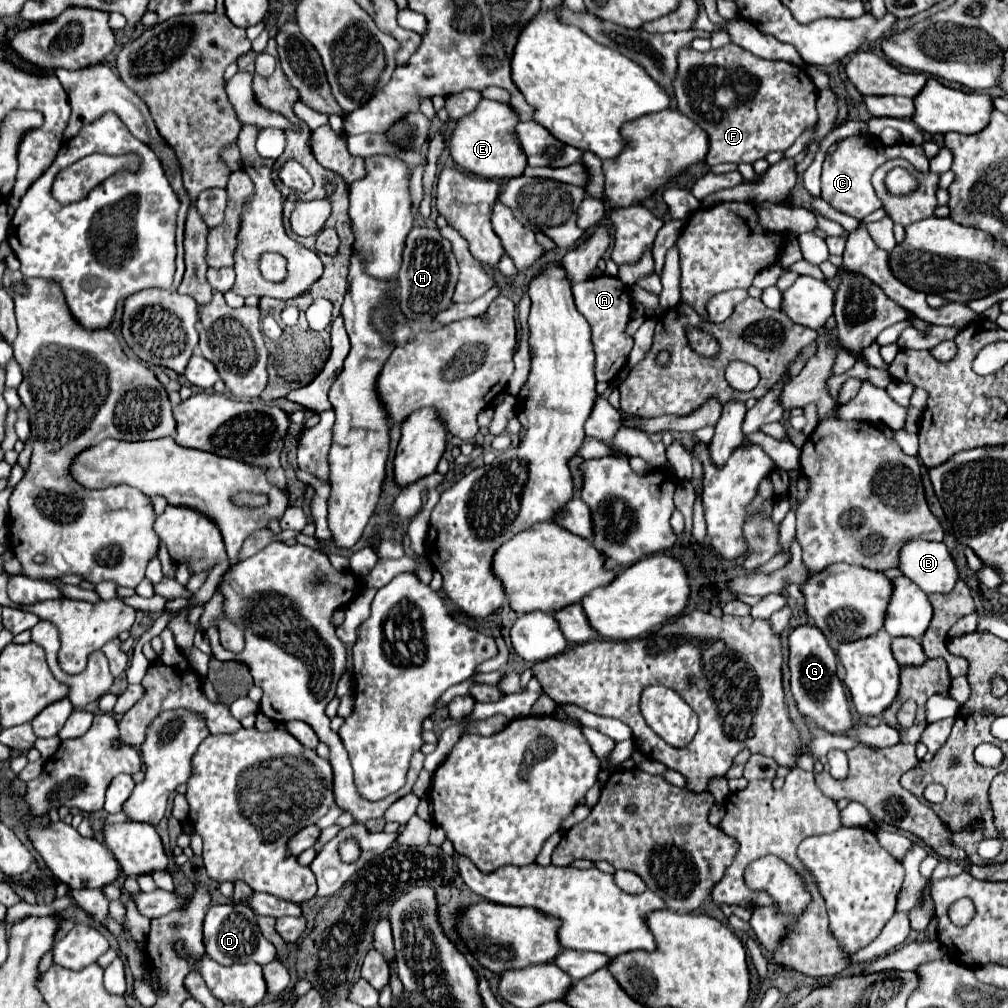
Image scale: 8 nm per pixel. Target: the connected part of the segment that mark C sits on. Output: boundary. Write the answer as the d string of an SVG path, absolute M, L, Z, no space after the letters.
M862 134L862 136L850 136L844 138L834 152L826 154L824 168L822 168L822 200L826 200L836 210L854 216L862 220L864 216L872 214L874 210L882 208L882 200L876 196L870 178L878 166L892 158L906 158L918 172L928 172L928 158L920 146L898 142L894 146L882 146L874 134Z

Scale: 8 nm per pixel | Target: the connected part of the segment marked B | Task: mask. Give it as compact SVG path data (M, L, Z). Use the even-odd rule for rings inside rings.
M910 540L900 548L898 568L926 594L950 592L958 578L956 564L942 542Z

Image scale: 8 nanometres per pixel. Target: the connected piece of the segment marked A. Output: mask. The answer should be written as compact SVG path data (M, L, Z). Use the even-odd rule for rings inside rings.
M594 276L578 286L572 286L574 302L580 314L592 328L592 346L596 352L596 380L612 382L624 370L634 338L626 334L626 326L632 320L632 296L626 284L614 276Z

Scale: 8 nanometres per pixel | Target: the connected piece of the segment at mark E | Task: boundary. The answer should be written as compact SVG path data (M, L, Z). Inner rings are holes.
M480 100L474 112L456 122L450 138L446 140L446 148L450 150L454 162L468 174L484 178L514 178L526 168L526 156L514 138L516 122L518 118L508 104Z

